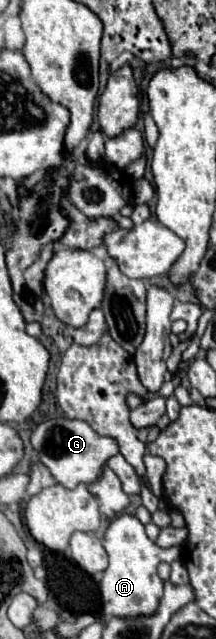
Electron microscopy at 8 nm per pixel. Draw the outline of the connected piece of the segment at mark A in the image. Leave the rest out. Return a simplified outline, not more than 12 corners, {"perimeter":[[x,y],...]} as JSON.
{"perimeter":[[133,515],[105,531],[109,567],[103,613],[155,613],[163,597],[157,565],[181,558],[161,549]]}

